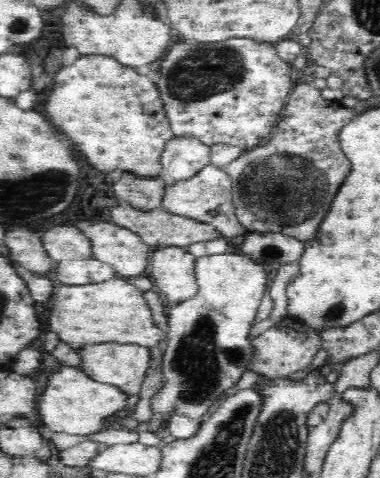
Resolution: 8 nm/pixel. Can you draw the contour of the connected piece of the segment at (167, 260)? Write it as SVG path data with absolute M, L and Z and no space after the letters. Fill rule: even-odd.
M172 244L151 248L144 274L153 281L154 289L164 297L168 305L180 303L197 292L195 258L186 248Z

